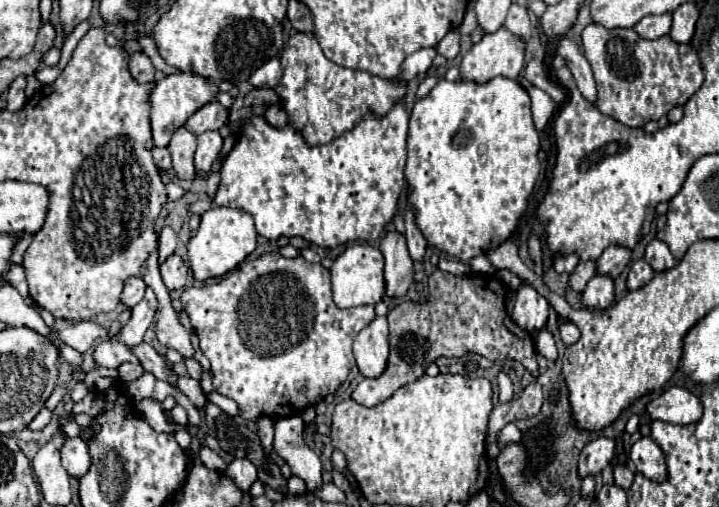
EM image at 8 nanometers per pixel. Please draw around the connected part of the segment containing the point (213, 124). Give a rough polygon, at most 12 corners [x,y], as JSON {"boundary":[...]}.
{"boundary":[[210,101],[188,119],[186,127],[200,135],[228,123],[228,107]]}

